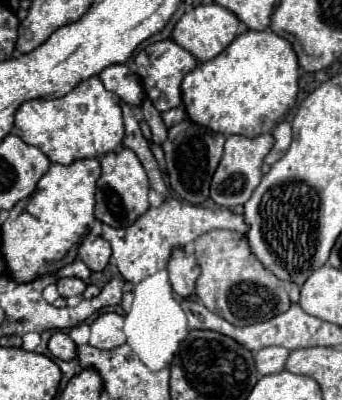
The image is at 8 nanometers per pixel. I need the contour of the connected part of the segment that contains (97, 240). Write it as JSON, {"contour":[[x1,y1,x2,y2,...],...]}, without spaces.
{"contour":[[87,235,79,247,77,255,91,271,103,271,111,257,111,245,103,237]]}

